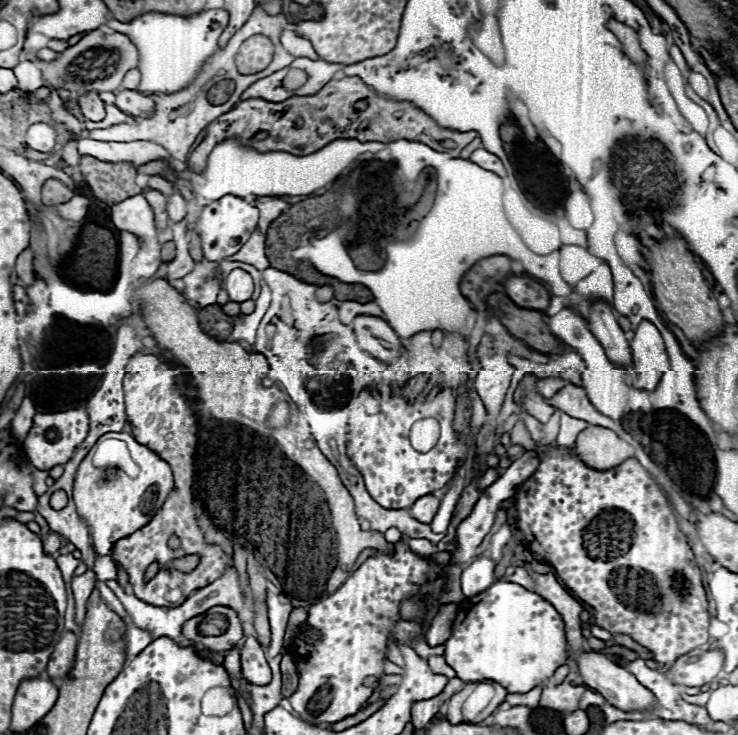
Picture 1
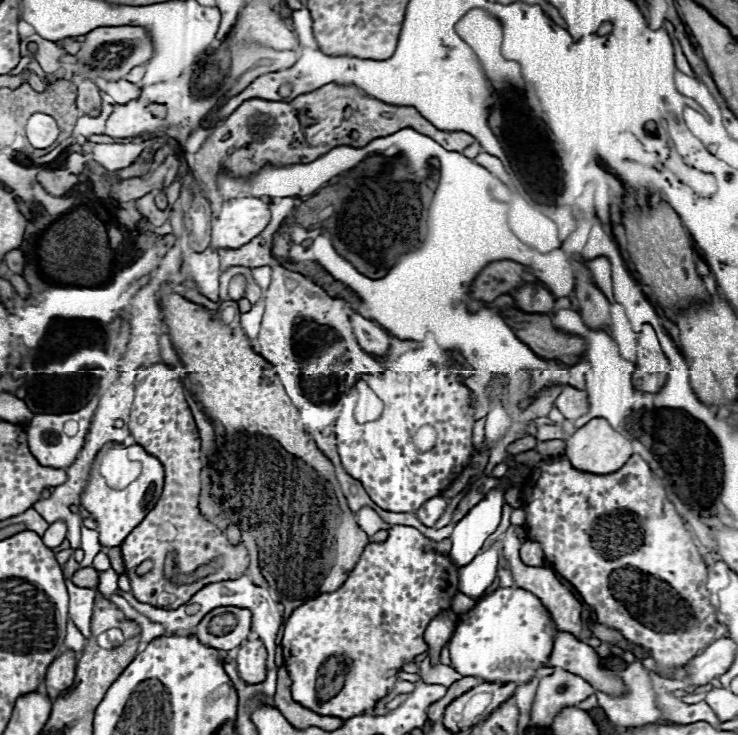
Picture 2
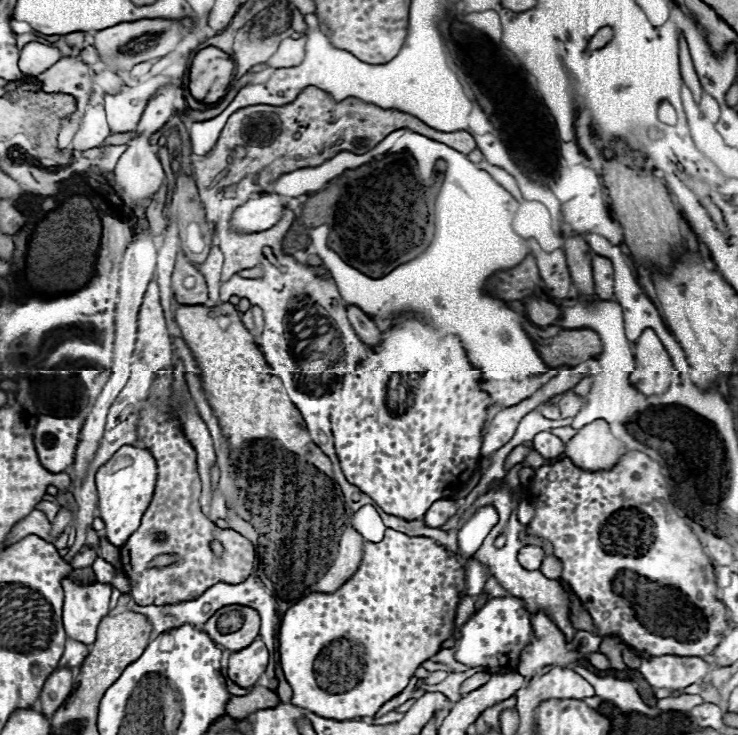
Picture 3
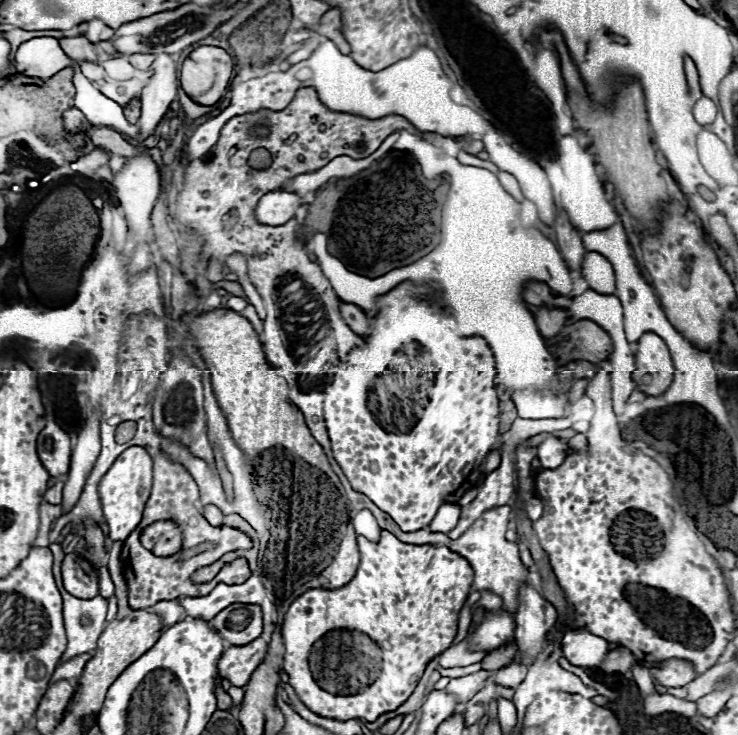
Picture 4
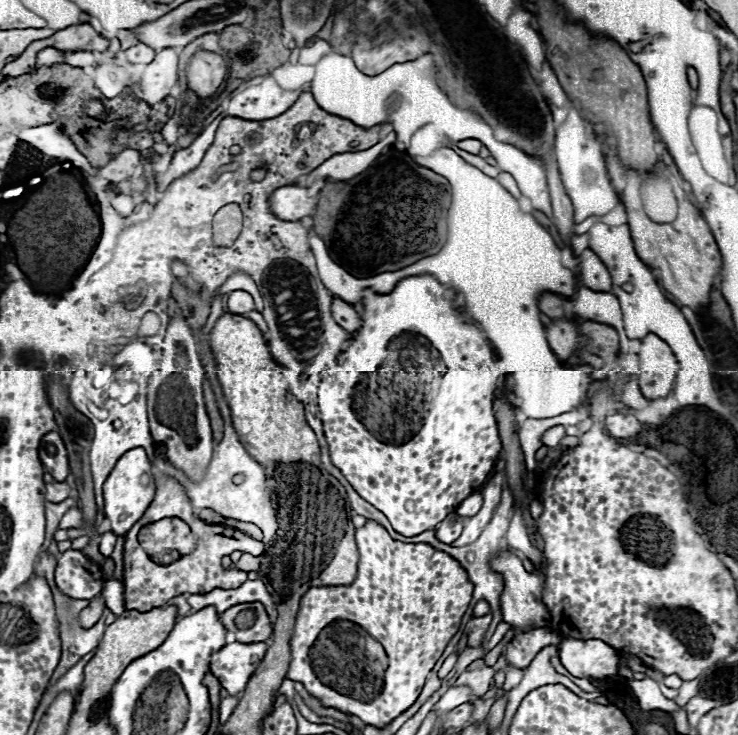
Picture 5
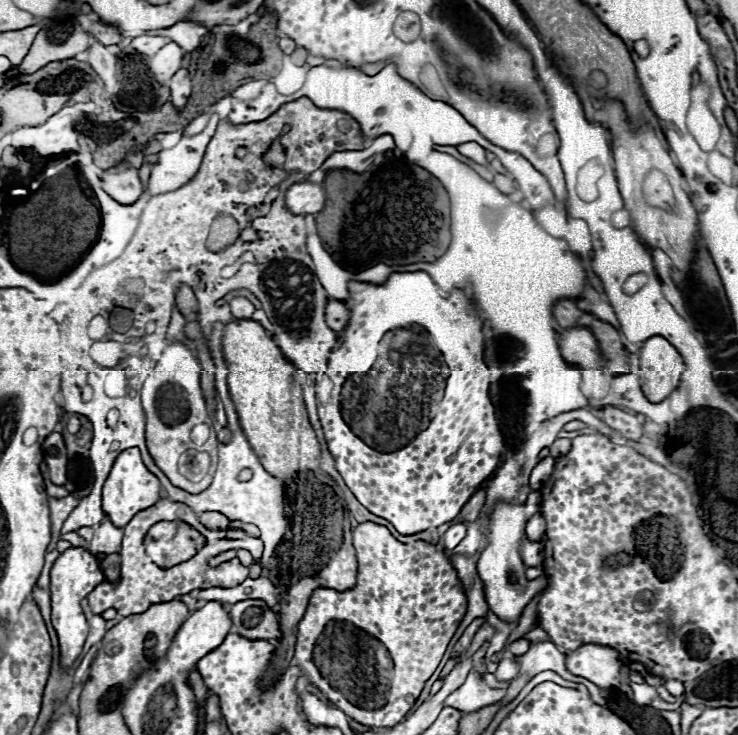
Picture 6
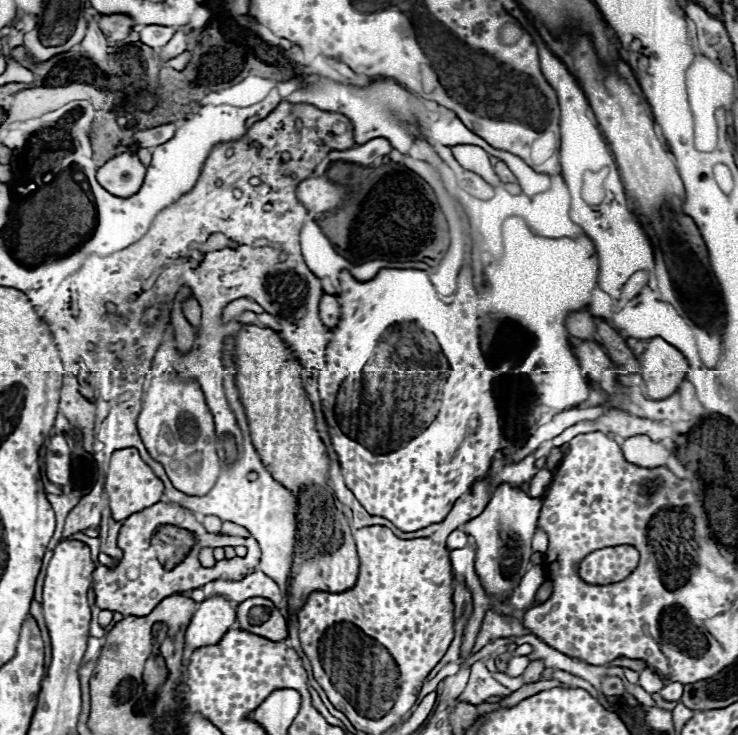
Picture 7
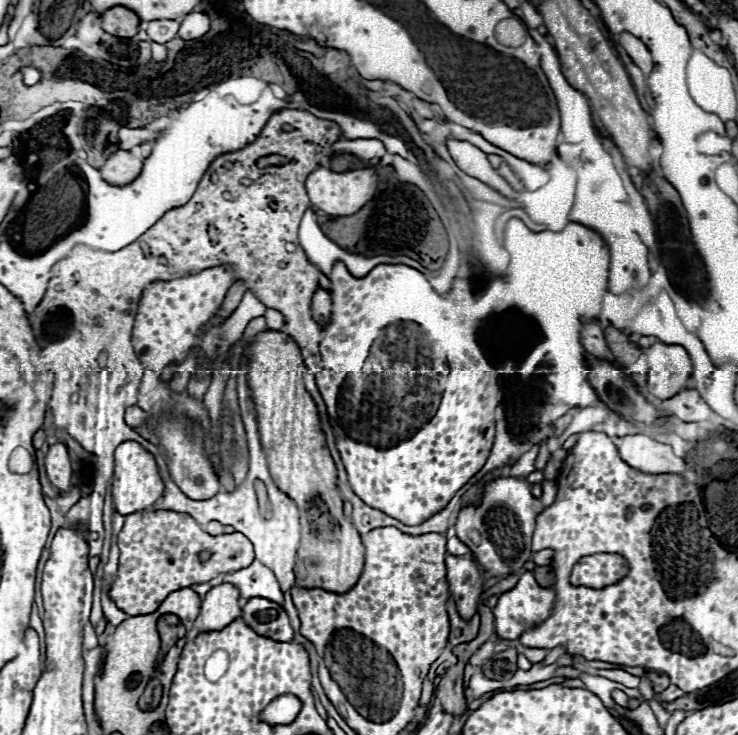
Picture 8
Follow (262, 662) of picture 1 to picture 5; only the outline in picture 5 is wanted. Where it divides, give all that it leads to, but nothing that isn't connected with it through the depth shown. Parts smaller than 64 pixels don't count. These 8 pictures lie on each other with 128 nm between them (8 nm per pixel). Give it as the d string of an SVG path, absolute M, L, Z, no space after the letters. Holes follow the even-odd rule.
M232 642L210 656L210 672L218 678L220 686L230 694L238 696L244 692L250 676L264 658L266 642Z

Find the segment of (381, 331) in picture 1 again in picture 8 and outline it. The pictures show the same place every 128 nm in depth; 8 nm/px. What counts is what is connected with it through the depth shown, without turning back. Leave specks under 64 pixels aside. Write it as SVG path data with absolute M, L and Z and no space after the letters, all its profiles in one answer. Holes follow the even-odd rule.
M316 290L314 292L314 298L312 298L312 306L310 306L310 310L312 310L312 318L320 324L320 326L326 326L326 322L330 320L330 306L332 306L332 302L330 302L330 294L328 294L328 290Z

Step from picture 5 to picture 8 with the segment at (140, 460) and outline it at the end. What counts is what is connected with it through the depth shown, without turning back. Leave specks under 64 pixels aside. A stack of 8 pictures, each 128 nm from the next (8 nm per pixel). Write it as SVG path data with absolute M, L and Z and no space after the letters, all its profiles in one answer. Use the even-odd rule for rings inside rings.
M124 442L116 448L114 454L114 482L112 482L112 498L114 508L120 514L132 514L152 506L164 492L164 482L158 474L156 460L150 452L146 452L138 442Z

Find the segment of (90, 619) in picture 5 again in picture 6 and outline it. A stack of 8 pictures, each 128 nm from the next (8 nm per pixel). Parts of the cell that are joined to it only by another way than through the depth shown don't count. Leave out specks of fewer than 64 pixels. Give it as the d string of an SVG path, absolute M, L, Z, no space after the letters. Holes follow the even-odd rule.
M158 500L154 506L138 512L124 528L124 536L122 536L122 574L120 574L120 582L118 584L112 584L108 580L100 582L90 594L90 610L92 614L102 614L104 610L108 608L116 608L120 616L130 616L130 614L142 614L146 612L152 604L160 604L160 602L170 602L174 600L176 596L182 596L182 594L188 594L192 590L206 590L210 586L238 586L238 582L242 582L242 578L248 578L248 572L250 572L250 566L216 566L216 568L210 568L208 566L208 558L212 556L218 556L220 552L226 552L226 550L240 550L240 548L246 548L252 558L254 558L254 564L260 562L260 556L262 556L262 540L260 538L252 538L248 536L246 532L242 530L236 530L236 540L228 536L228 530L208 530L204 528L196 514L188 508L188 506L182 506L182 502L172 502L172 500ZM162 520L180 520L180 522L188 522L192 528L196 528L202 536L206 536L206 546L190 560L182 562L182 564L176 564L174 568L170 570L162 570L158 568L148 556L146 556L144 547L144 536L146 532L156 524L156 522L162 522Z

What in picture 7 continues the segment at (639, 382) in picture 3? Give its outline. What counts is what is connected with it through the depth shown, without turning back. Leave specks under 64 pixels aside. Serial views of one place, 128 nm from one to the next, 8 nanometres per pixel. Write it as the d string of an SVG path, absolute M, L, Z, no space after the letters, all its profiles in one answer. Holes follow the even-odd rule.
M652 338L648 342L648 348L640 356L640 364L640 376L644 378L652 400L664 400L672 396L686 380L690 368L682 352L662 338Z

